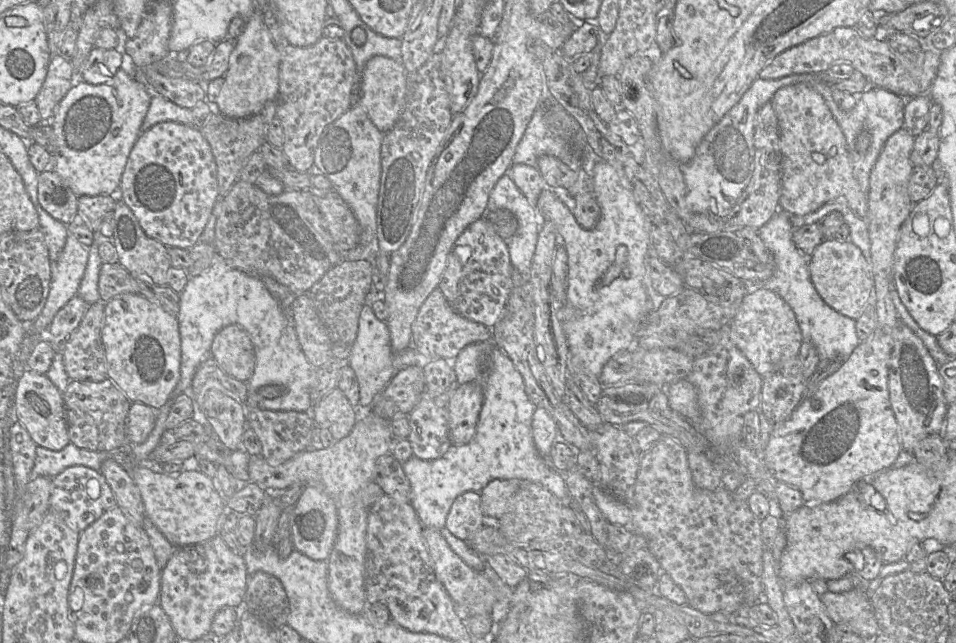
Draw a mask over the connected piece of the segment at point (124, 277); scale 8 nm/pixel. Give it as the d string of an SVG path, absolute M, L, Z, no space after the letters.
M103 263L99 273L98 290L100 301L107 302L125 293L139 294L139 281L120 263Z

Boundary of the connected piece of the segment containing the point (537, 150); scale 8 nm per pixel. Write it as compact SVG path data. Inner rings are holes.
M544 98L533 114L516 148L512 163L526 164L537 168L539 157L550 155L558 158L570 168L583 169L583 161L575 151L583 151L581 154L593 157L586 136L578 122L554 98Z

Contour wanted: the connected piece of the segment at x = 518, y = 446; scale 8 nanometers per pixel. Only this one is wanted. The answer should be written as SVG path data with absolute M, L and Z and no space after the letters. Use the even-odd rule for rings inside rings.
M494 346L491 348L489 352L486 353L485 356L485 367L486 371L483 372L483 380L480 380L480 386L485 388L485 391L483 391L483 404L482 408L479 414L479 419L478 423L476 426L476 433L474 435L474 438L467 444L463 445L456 445L453 444L449 450L440 458L437 458L435 460L422 460L417 457L411 457L408 459L405 463L403 463L403 470L410 482L411 486L411 505L415 509L418 518L421 522L421 524L424 527L429 527L436 529L440 531L443 527L446 526L446 521L447 517L449 514L449 511L451 509L452 504L454 503L455 499L459 497L461 494L468 492L468 491L476 491L476 492L481 492L489 482L495 480L495 479L500 479L500 480L509 480L509 479L517 479L517 480L523 480L523 481L530 481L534 483L538 483L548 489L551 493L553 493L558 499L560 499L565 505L570 506L570 501L571 501L571 494L568 491L568 488L565 485L564 482L564 475L563 473L560 473L557 471L551 464L550 461L543 458L539 452L537 451L534 441L533 441L533 434L532 434L532 417L535 409L537 406L529 399L526 391L525 391L525 386L524 386L524 381L519 373L519 371L515 368L514 364L510 360L510 358L503 352L502 349L500 349L497 346Z

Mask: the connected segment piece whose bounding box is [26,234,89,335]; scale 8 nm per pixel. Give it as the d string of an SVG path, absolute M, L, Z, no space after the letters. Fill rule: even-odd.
M69 234L59 257L54 262L51 261L49 294L41 313L31 324L26 325L27 335L39 335L50 325L56 313L78 293L88 258L89 248L83 246L73 235Z

